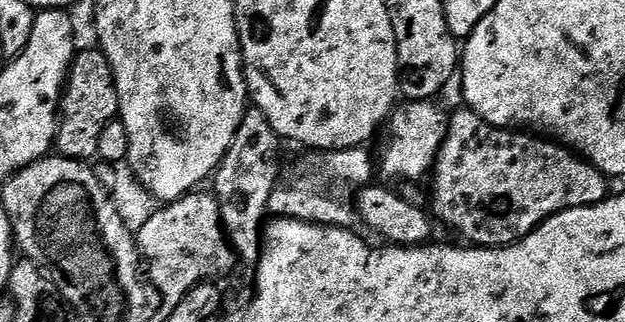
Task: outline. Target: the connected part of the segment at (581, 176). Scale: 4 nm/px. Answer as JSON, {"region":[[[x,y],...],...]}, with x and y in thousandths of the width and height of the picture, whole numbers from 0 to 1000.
{"region":[[[738,332],[731,354],[718,363],[718,410],[693,506],[691,562],[691,671],[739,724],[750,745],[746,752],[763,767],[821,761],[864,705],[877,674],[886,674],[902,649],[957,637],[974,599],[968,540],[906,453],[840,407],[798,401],[749,332]]]}

